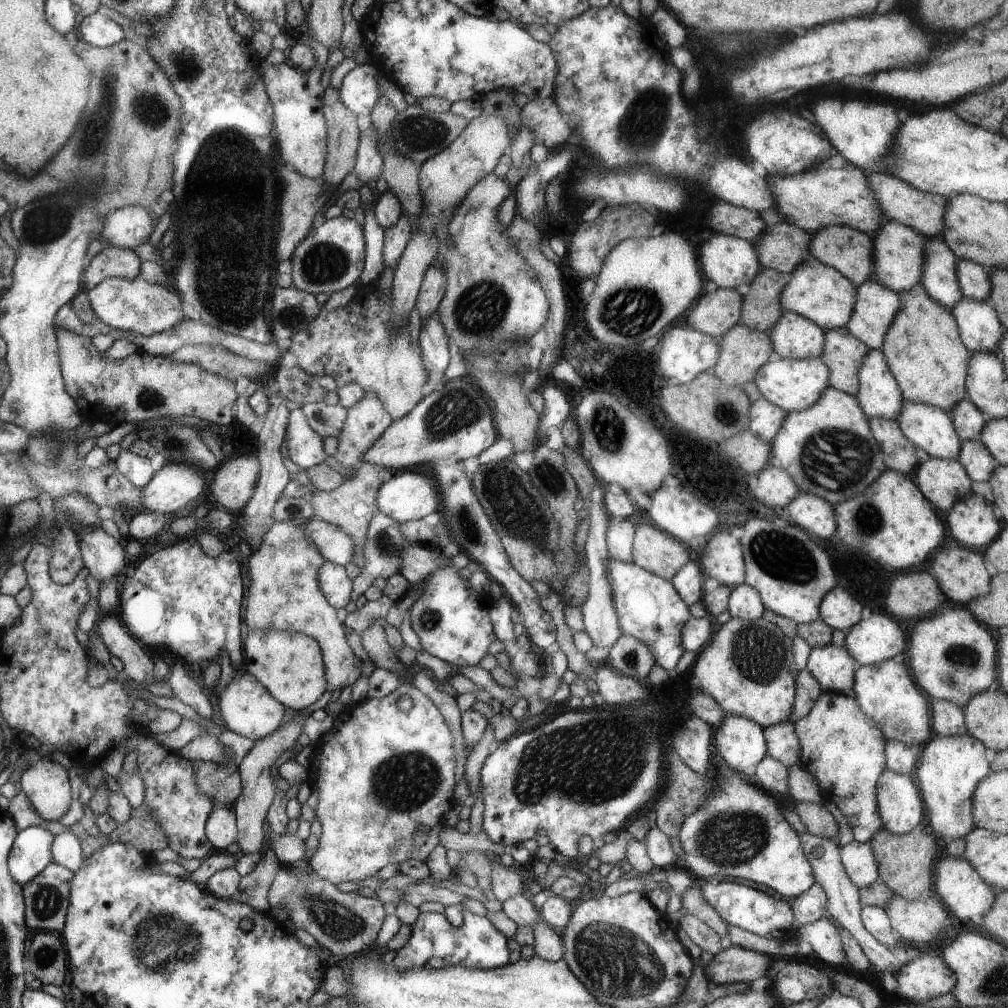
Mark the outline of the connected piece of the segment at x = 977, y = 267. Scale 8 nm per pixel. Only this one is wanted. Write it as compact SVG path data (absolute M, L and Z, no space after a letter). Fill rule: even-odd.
M960 259L957 262L956 274L964 297L979 301L987 300L992 290L988 271L981 264L968 259Z

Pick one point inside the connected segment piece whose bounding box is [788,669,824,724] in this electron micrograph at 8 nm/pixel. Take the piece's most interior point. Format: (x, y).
(807, 690)

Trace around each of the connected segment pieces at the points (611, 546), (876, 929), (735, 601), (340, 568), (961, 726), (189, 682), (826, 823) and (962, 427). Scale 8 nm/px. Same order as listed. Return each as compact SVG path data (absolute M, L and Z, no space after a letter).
M611 517L608 523L606 540L609 556L619 561L633 561L633 538L636 526L632 520Z
M874 905L865 906L861 910L861 919L865 929L889 949L907 946L901 936L892 928L890 917L884 908Z
M744 582L731 589L727 611L732 617L756 620L763 616L765 606L762 604L759 592Z
M326 561L320 568L318 578L322 592L334 608L344 608L353 596L353 580L348 576L345 565Z
M934 699L932 728L934 734L942 736L965 735L967 733L964 711L949 700Z
M175 665L169 670L166 682L171 686L173 693L183 703L189 704L201 718L210 720L214 714L214 708L208 696L202 692L202 686L186 672L184 665Z
M806 801L798 802L796 813L804 822L808 833L837 842L837 822L823 804L819 805Z
M966 398L957 402L951 408L949 414L961 440L979 440L982 427L987 418L974 406L970 399Z

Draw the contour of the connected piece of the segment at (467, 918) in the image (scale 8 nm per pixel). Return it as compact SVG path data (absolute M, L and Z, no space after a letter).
M463 911L462 926L453 926L444 913L420 913L411 926L411 936L403 948L395 952L392 960L398 969L432 966L432 958L452 960L454 965L472 969L495 969L508 965L510 952L507 938L485 916Z

